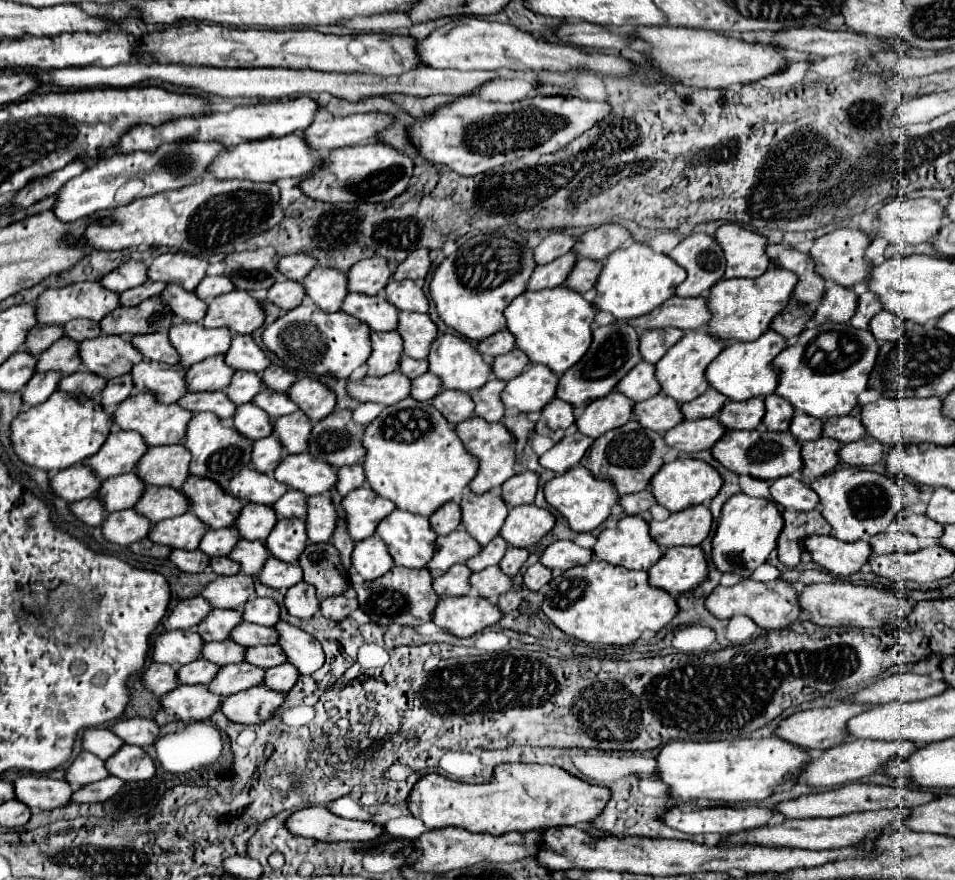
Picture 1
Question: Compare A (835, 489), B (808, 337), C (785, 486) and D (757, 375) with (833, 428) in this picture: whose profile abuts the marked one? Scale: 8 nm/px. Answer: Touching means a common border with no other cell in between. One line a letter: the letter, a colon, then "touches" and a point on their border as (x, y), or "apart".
A: apart
B: touches (836, 416)
C: apart
D: apart

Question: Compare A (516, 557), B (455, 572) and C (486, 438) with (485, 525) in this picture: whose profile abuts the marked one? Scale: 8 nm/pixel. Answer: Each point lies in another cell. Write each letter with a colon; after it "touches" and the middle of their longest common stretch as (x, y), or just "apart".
A: apart
B: apart
C: touches (481, 493)

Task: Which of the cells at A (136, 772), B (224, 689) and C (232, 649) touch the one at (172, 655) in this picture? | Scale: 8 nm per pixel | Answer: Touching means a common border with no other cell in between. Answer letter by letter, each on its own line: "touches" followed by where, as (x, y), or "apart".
A: apart
B: apart
C: touches (201, 649)

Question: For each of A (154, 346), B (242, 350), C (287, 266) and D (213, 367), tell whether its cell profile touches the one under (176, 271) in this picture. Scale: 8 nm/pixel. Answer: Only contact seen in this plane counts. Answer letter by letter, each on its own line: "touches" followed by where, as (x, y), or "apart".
A: apart
B: apart
C: apart
D: apart

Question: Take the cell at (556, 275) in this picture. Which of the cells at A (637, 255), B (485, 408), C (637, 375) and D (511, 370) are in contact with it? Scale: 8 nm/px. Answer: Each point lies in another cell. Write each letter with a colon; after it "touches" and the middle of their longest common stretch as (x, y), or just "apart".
A: apart
B: apart
C: apart
D: apart

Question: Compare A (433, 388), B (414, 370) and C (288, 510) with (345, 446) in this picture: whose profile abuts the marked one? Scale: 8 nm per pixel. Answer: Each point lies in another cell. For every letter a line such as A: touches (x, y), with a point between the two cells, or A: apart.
A: apart
B: apart
C: apart

